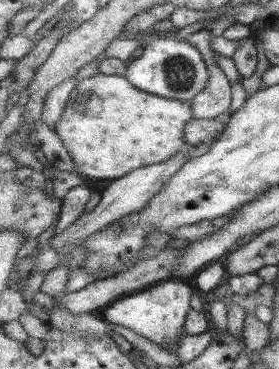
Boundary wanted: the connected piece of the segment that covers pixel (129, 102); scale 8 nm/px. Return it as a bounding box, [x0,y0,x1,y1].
[56,73,194,181]

